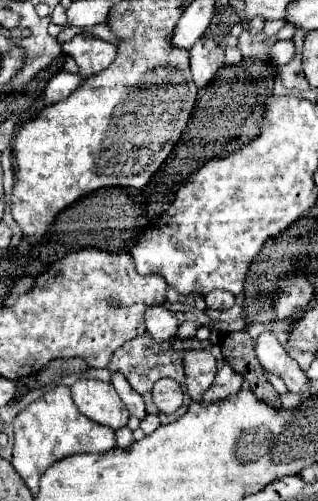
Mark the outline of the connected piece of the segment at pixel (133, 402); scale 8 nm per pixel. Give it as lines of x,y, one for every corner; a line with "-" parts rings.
113,374
111,384
115,386
115,390
117,390
119,398
123,400
123,404
127,406
129,414
135,416
135,418
139,418
139,420
143,420
147,412
145,412
145,404
143,404
141,394
137,394
137,392
129,386
129,382
123,378
123,374

